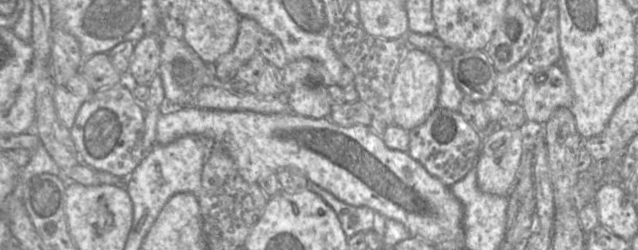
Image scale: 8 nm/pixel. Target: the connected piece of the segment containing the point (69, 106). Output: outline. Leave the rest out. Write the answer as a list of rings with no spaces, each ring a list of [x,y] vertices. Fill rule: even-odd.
[[[78,72],[63,85],[56,85],[54,105],[57,116],[64,125],[71,129],[81,105],[93,91],[86,79]]]

